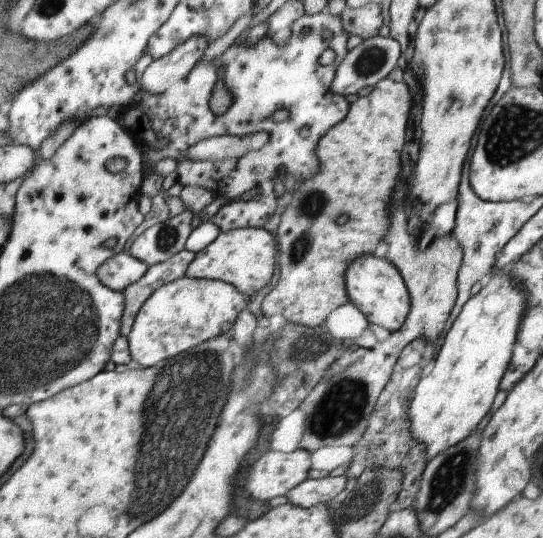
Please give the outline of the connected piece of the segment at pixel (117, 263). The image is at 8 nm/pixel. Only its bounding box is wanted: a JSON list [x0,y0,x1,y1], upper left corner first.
[96,252,148,292]

